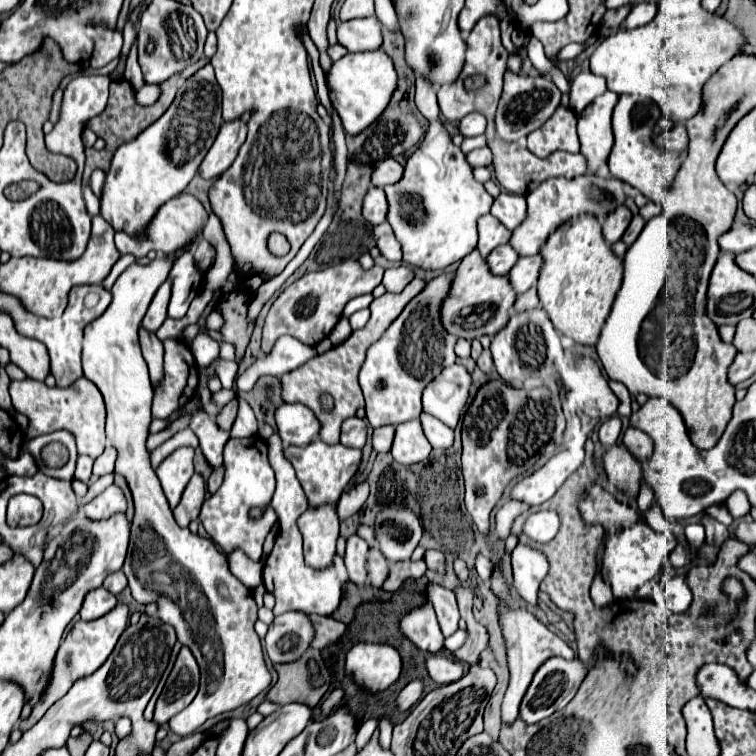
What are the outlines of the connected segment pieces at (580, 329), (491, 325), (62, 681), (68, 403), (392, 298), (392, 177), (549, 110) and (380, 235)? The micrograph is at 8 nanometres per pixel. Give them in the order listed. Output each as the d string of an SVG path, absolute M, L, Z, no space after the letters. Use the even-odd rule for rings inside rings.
M581 215L559 227L543 245L541 255L545 265L539 275L537 291L553 327L579 345L595 345L621 289L625 275L623 259L603 241L601 223L589 215Z
M475 249L461 261L461 265L459 265L455 277L453 277L451 293L443 303L443 313L441 313L443 325L449 333L453 333L457 337L463 337L463 339L479 339L483 335L493 337L495 333L499 333L499 329L503 329L503 325L507 325L509 311L513 309L515 299L517 299L517 293L515 293L515 289L511 289L511 281L507 281L507 277L495 277L491 273L491 269L487 269L487 261ZM465 307L469 309L469 313L463 315ZM479 307L491 311L487 321L481 319L483 311ZM473 315L477 315L477 319L473 319ZM465 323L467 323L467 327L465 327Z
M119 603L111 613L107 613L105 617L99 617L95 621L77 621L71 631L67 633L67 637L63 639L59 651L57 651L57 657L55 657L55 665L53 665L53 671L51 671L51 677L49 677L49 685L47 685L47 693L43 693L43 697L39 699L39 705L33 705L31 709L31 715L27 719L19 719L15 729L19 729L21 733L31 729L33 723L37 723L45 711L55 703L59 701L69 689L67 689L67 683L75 683L77 679L85 677L85 675L91 675L95 673L103 663L105 659L109 657L109 653L113 651L119 635L125 631L127 627L127 619L129 619L129 609L127 605Z
M27 377L23 381L11 381L9 393L13 399L13 407L29 419L29 427L25 431L25 441L31 441L45 433L67 429L77 439L79 455L97 459L103 453L107 411L105 411L103 395L97 391L97 385L93 381L87 381L85 377L81 377L69 389L59 389L59 387L47 387L45 383Z
M413 279L401 293L385 293L383 297L377 297L373 303L371 303L371 319L369 323L359 329L359 331L353 331L353 335L333 347L331 351L327 351L325 355L315 355L313 359L309 359L305 365L293 369L291 373L285 373L281 377L281 385L283 385L283 399L287 403L303 403L307 405L309 409L313 409L313 413L317 415L317 419L321 421L321 433L319 437L329 443L329 445L335 445L339 443L339 433L341 433L341 425L345 419L357 415L357 409L361 409L365 405L363 401L363 391L359 389L359 369L365 361L365 353L367 349L385 333L385 329L399 317L399 313L403 311L403 307L425 287L425 281L423 279ZM321 395L331 395L335 405L331 411L323 409L321 405Z
M385 159L375 169L371 181L375 187L385 187L385 185L393 185L395 181L399 181L399 177L403 177L403 167L395 159Z
M507 71L503 77L503 95L495 113L497 135L503 141L519 141L527 137L555 113L559 103L561 103L561 91L555 87L551 79L541 75L517 75Z
M381 223L377 227L373 227L373 237L377 241L377 247L381 249L383 257L387 257L389 261L401 261L401 247L399 247L399 241L395 241L395 233L391 233L391 225L387 223Z

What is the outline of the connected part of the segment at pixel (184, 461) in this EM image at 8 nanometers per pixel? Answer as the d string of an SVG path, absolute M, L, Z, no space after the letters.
M181 447L181 449L173 451L157 467L157 477L163 485L163 491L165 491L165 497L171 505L171 509L175 509L175 505L179 505L183 489L187 487L191 475L193 475L193 449L191 447Z

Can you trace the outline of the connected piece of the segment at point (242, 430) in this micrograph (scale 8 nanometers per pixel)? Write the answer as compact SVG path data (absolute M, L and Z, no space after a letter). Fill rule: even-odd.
M239 399L239 413L231 429L231 437L253 437L257 435L257 419L253 415L253 409L247 405L247 401Z

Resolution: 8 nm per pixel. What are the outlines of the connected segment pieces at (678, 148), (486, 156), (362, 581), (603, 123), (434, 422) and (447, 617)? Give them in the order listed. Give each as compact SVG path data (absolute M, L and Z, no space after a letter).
M677 123L671 131L665 131L663 135L659 135L659 137L655 139L655 143L663 145L667 151L683 153L683 151L687 151L687 145L689 145L687 127L685 127L683 123Z
M483 147L483 149L475 149L471 153L467 153L467 161L473 165L473 167L479 167L479 165L491 165L491 149Z
M351 535L347 539L345 567L349 571L349 581L353 581L355 585L367 585L369 583L367 553L369 553L369 545L359 535Z
M605 91L603 95L595 97L579 115L577 133L581 141L581 153L589 161L589 173L595 173L597 167L607 161L613 147L611 111L617 99L619 95Z
M421 413L421 423L423 423L423 431L425 431L429 443L435 449L449 449L449 447L453 447L453 441L455 441L453 429L449 429L439 419L435 419L435 417L427 415L427 413Z
M431 585L429 599L435 605L437 619L441 625L441 631L445 637L453 635L459 629L459 609L457 609L457 599L451 589L445 589L443 585Z

